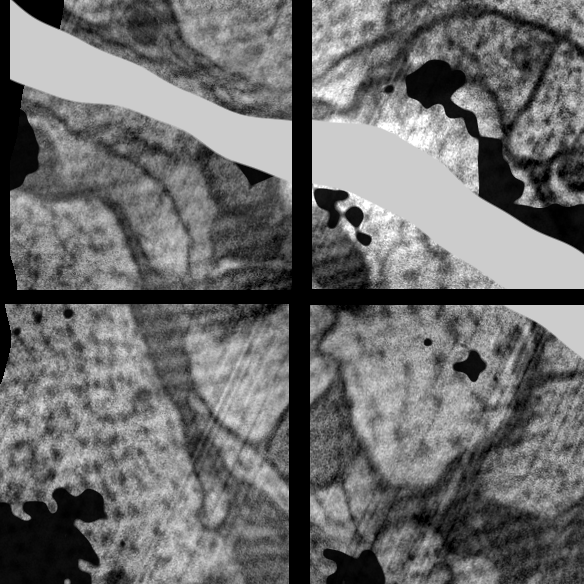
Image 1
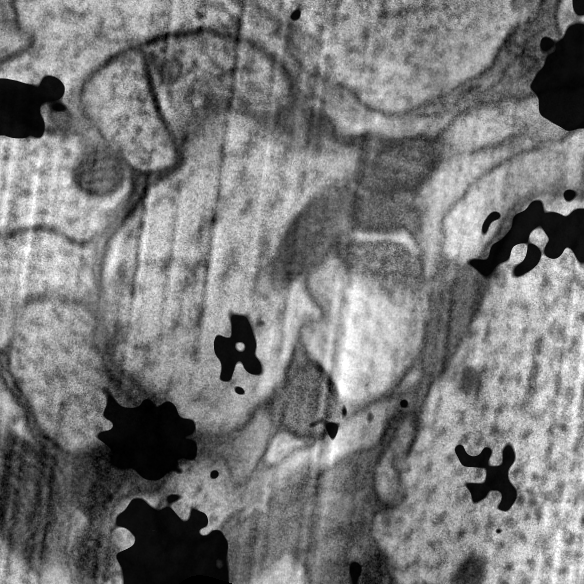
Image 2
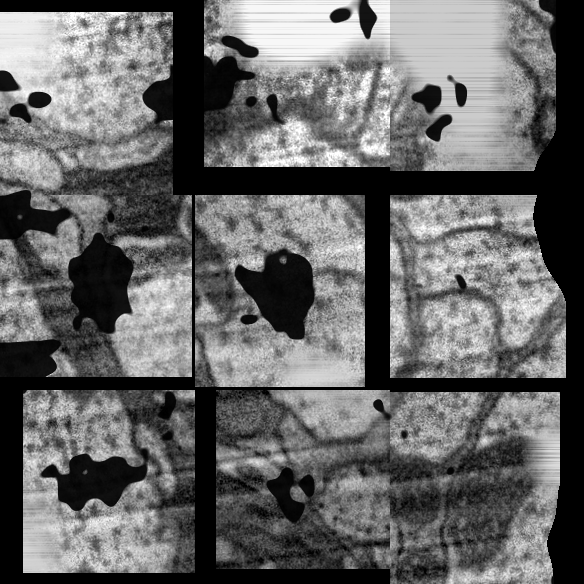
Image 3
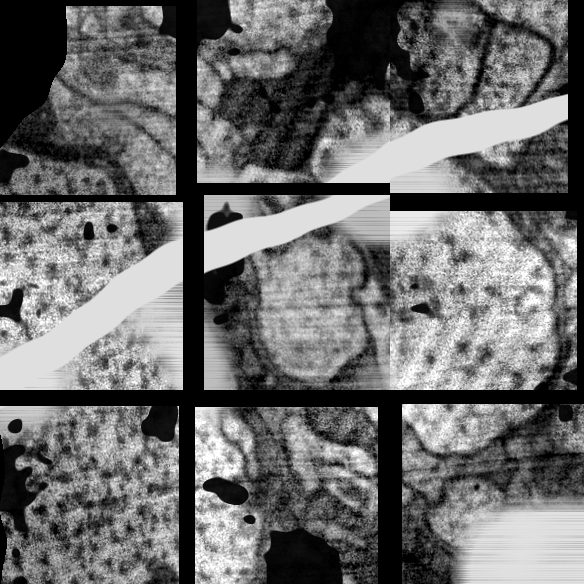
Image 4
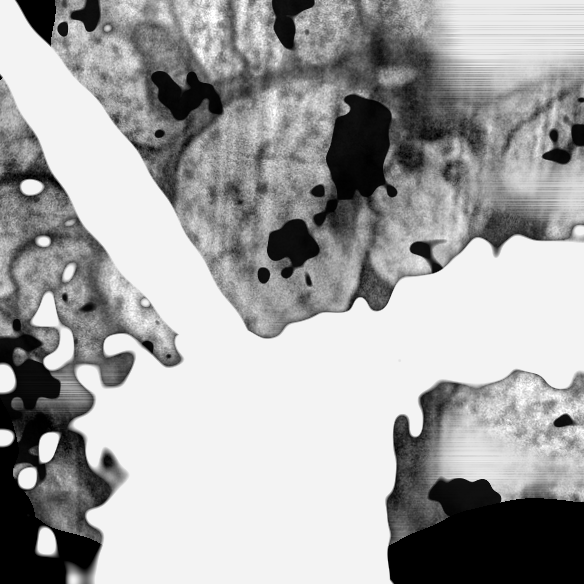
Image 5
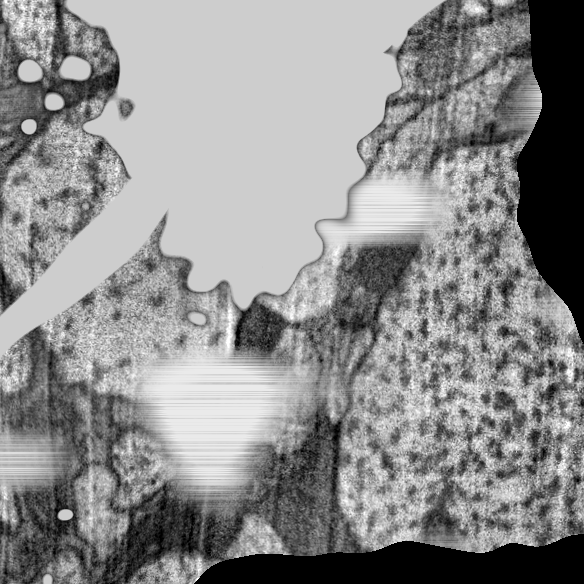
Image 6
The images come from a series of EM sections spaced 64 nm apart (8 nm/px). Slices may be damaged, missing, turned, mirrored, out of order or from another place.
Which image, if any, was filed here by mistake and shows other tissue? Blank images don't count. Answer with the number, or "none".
none

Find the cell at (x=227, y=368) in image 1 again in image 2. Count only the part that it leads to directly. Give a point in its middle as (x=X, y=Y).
(x=369, y=286)

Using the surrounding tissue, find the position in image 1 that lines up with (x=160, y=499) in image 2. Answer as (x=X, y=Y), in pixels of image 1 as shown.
(x=452, y=564)

